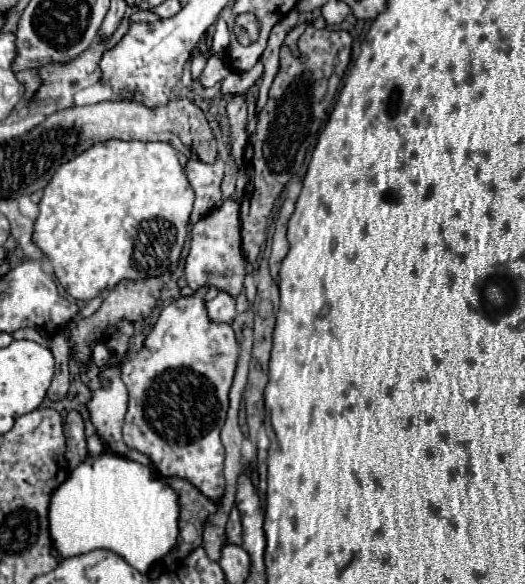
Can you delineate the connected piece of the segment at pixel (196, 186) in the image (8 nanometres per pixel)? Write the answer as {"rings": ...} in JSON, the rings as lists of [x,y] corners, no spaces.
{"rings":[[[217,155],[213,163],[203,163],[193,157],[185,165],[187,179],[195,191],[195,207],[189,223],[197,223],[201,217],[209,215],[221,203],[221,181],[223,181],[225,161]]]}

